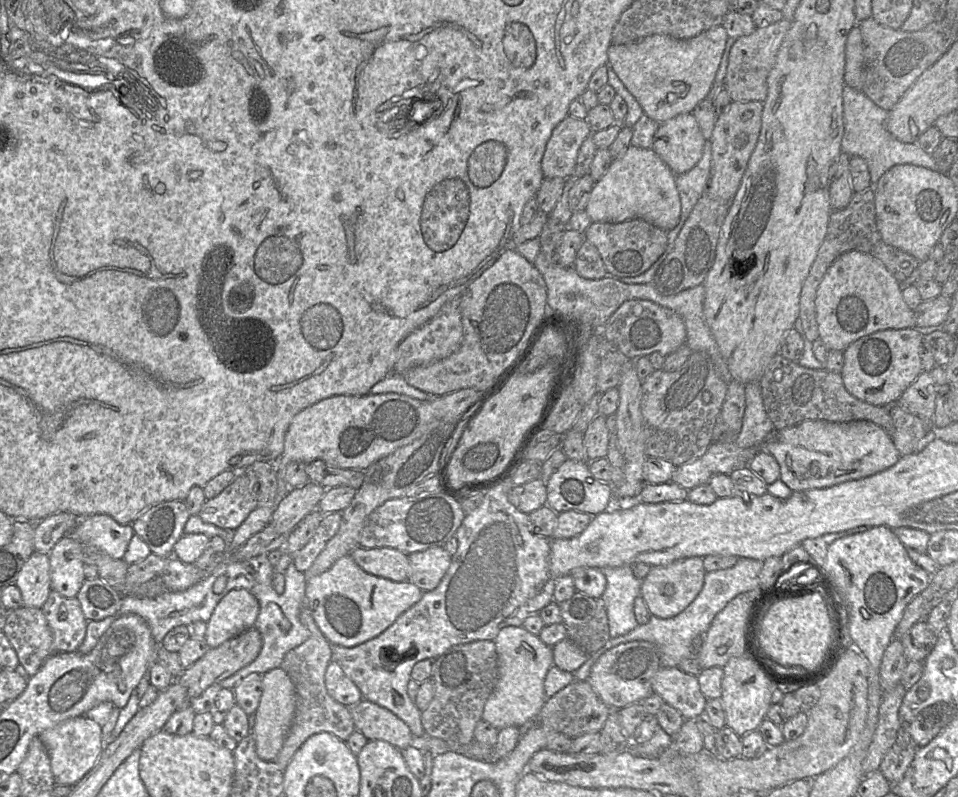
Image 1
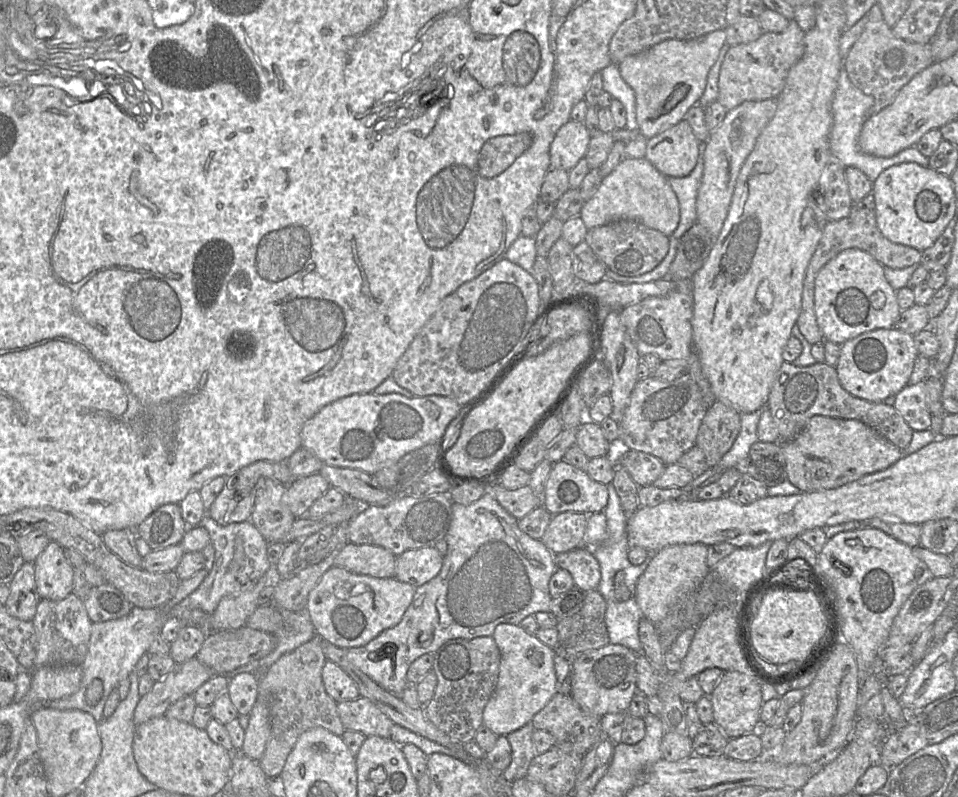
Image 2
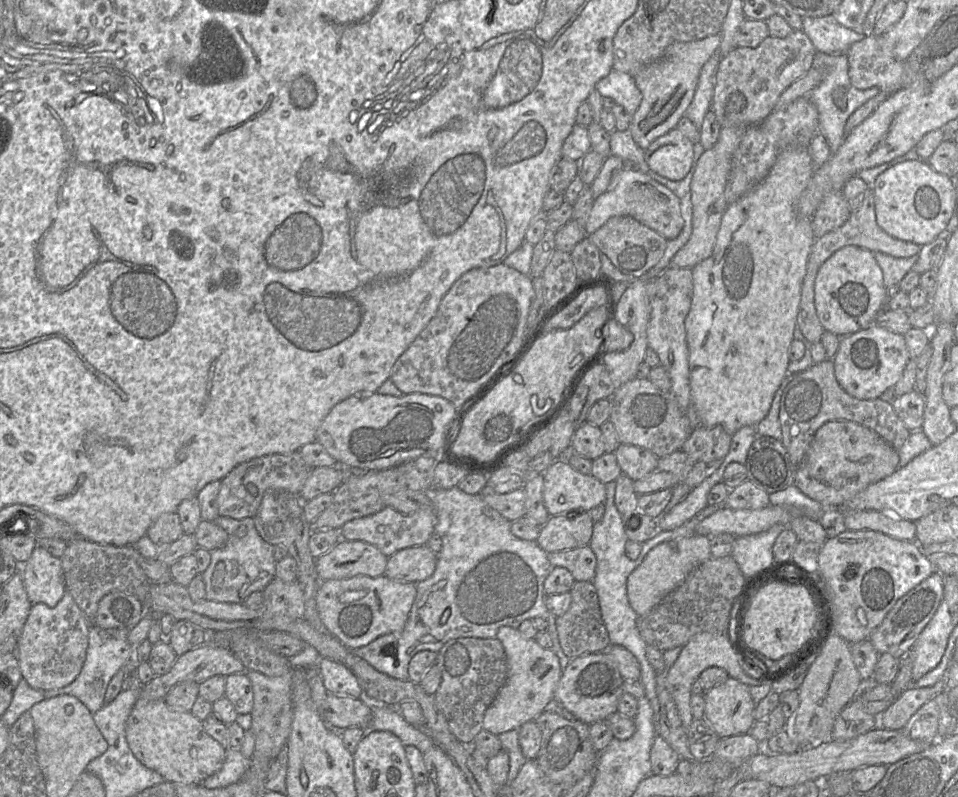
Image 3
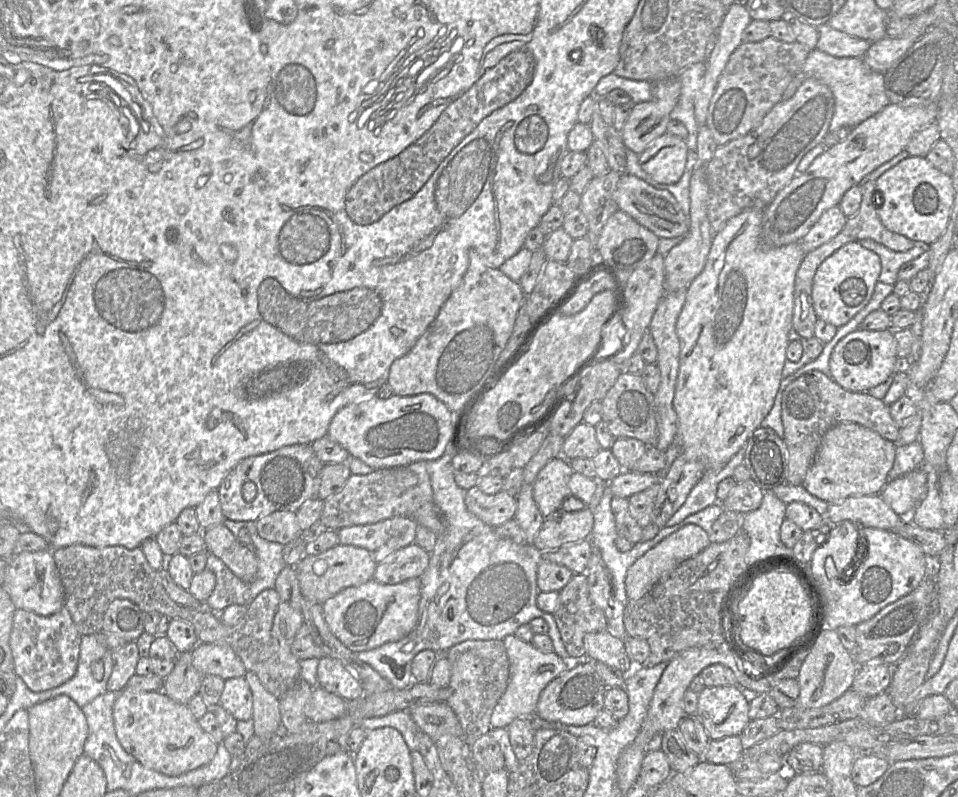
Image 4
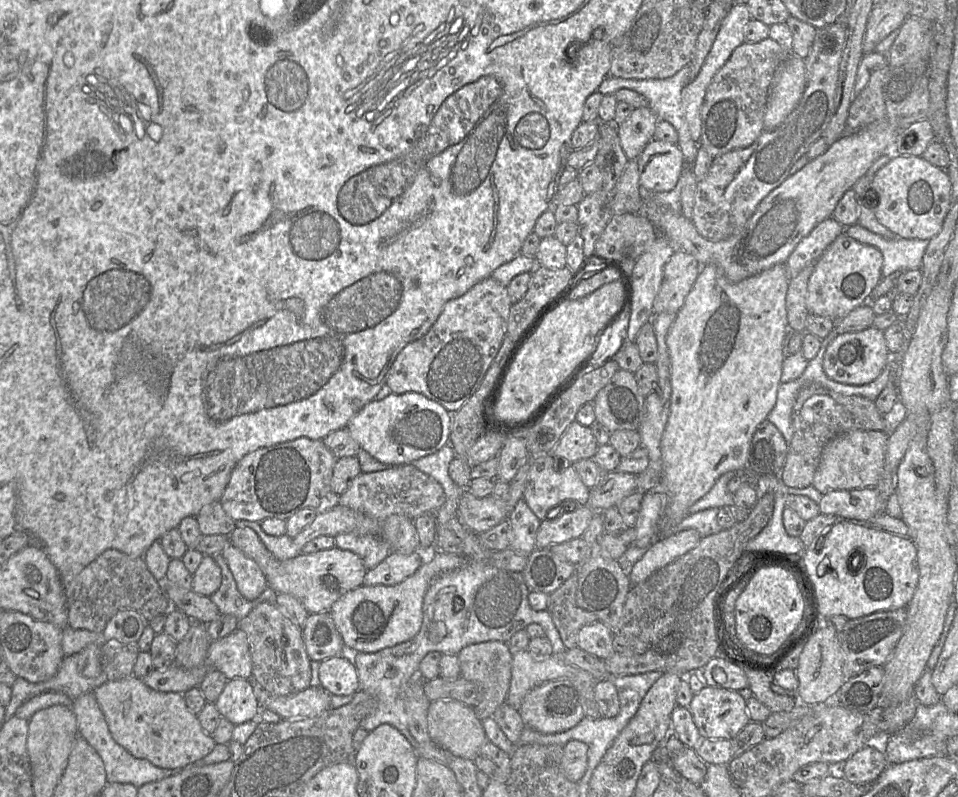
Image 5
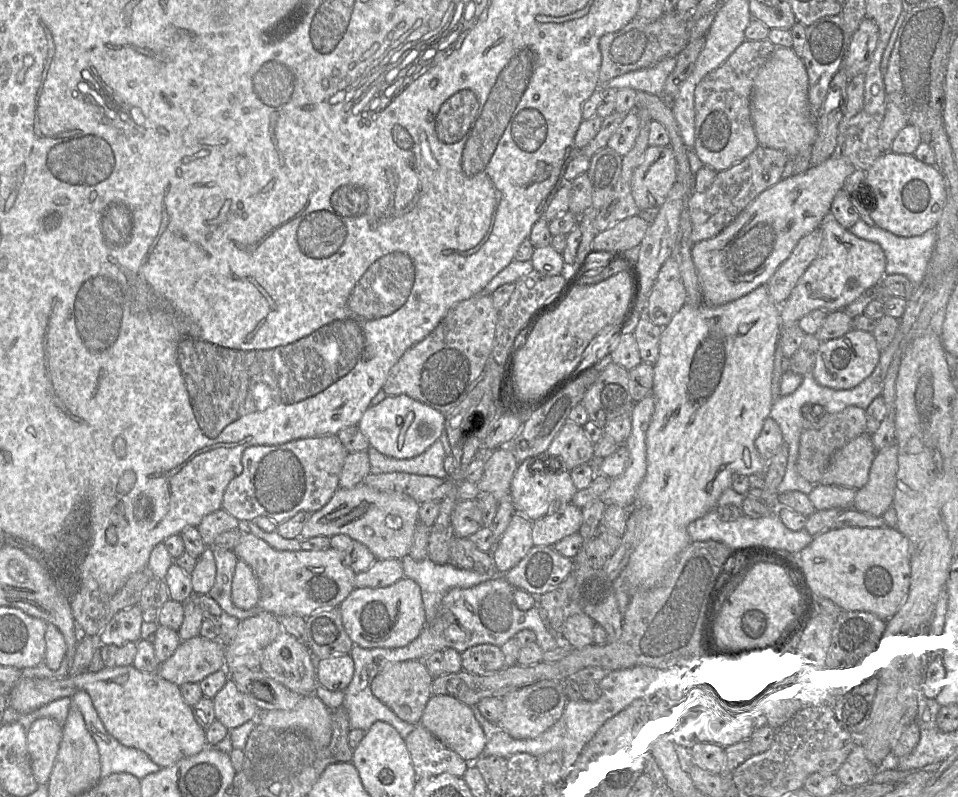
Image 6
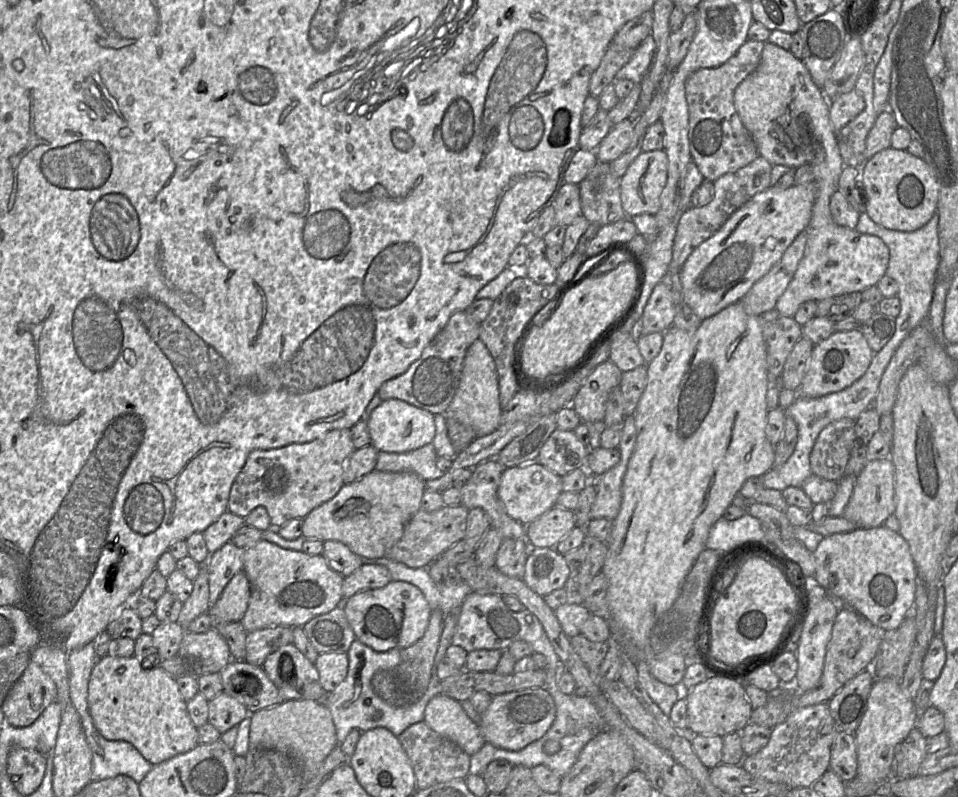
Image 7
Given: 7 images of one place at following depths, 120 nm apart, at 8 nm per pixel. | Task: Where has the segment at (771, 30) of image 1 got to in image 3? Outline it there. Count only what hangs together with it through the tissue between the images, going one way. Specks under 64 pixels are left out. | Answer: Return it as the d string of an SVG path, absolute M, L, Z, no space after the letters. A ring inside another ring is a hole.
M793 30L787 37L768 36L757 47L737 47L725 55L718 66L711 109L721 127L752 126L763 121L774 109L783 93L812 67L816 50L803 30Z

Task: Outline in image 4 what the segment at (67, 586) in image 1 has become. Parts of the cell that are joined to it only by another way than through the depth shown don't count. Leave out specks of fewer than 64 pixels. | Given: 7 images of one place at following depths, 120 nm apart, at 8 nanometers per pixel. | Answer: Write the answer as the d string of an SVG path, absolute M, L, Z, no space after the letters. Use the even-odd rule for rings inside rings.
M53 550L21 552L8 559L4 583L16 609L31 611L40 616L57 613L65 604L64 588L53 558Z

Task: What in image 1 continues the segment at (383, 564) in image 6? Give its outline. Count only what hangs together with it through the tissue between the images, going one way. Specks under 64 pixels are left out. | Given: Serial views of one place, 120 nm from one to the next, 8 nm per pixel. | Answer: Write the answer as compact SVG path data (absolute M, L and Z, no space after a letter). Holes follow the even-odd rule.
M443 547L409 554L411 583L423 592L434 590L447 572L452 556Z

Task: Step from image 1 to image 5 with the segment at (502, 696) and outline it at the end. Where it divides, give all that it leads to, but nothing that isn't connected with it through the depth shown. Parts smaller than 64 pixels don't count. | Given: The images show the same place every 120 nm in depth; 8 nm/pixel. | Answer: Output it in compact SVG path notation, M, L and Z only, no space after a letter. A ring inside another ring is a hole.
M528 650L512 655L512 673L506 703L519 709L526 694L534 687L551 680L570 680L593 686L592 675L572 664L566 663L562 657L549 656L536 660Z

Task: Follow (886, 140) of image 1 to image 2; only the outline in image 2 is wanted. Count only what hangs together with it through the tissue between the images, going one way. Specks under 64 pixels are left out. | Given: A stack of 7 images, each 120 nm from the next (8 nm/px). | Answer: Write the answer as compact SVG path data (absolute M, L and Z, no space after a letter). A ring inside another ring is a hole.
M843 66L839 72L837 88L831 106L832 126L829 134L829 146L832 158L840 162L845 168L855 167L859 169L871 182L874 182L883 170L899 163L913 162L923 167L929 167L929 157L921 154L916 146L905 148L891 157L879 157L861 151L858 145L858 137L873 104L874 98L864 94L852 84Z

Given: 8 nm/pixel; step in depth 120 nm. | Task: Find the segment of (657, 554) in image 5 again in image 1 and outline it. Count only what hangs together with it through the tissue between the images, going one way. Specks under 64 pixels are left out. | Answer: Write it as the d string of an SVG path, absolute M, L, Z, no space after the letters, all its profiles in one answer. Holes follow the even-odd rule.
M702 557L676 560L668 565L651 566L641 585L643 597L650 613L659 618L670 618L681 613L699 594L704 584L705 569Z

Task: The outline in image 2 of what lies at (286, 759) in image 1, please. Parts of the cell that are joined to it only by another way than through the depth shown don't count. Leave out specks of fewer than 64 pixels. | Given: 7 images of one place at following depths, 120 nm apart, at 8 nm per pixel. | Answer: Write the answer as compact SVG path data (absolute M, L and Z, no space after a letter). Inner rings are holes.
M316 634L311 640L294 651L282 655L265 672L254 673L258 676L258 693L267 697L270 712L271 733L264 754L258 761L266 776L270 779L279 778L289 753L299 736L305 731L322 727L340 737L345 732L338 715L337 703L326 693L323 685L322 669L326 661L322 650L322 639Z

